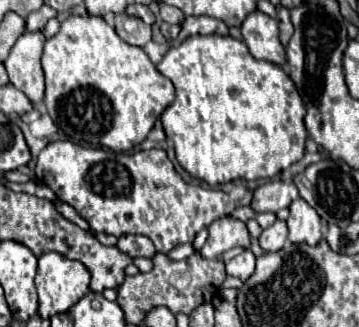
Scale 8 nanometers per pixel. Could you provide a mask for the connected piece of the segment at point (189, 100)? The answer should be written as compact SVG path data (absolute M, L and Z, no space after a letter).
M218 34L190 36L166 52L158 70L170 78L176 88L176 100L162 114L164 132L174 142L176 160L190 176L204 180L210 186L238 178L272 178L304 156L304 144L308 138L304 126L306 106L294 82L278 64L256 60L244 42Z

